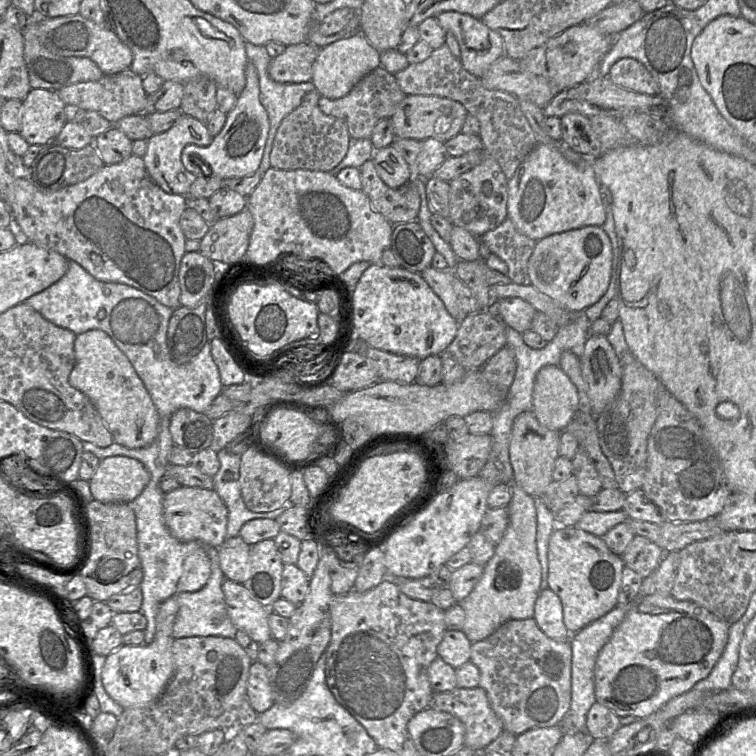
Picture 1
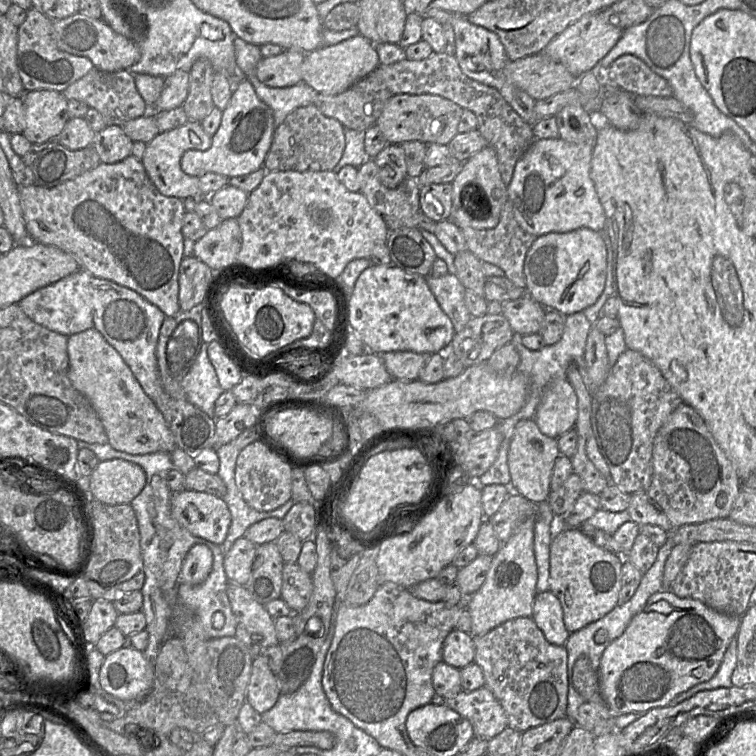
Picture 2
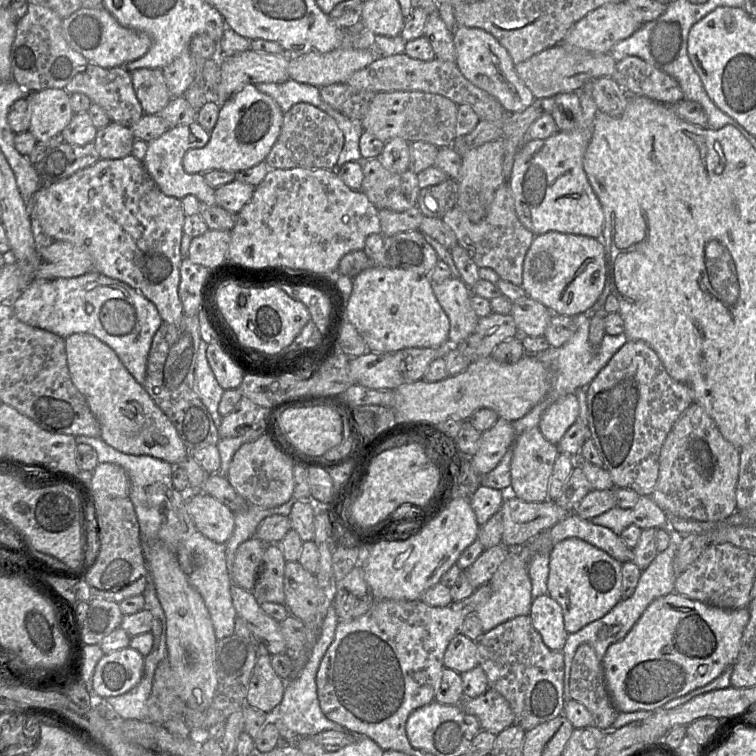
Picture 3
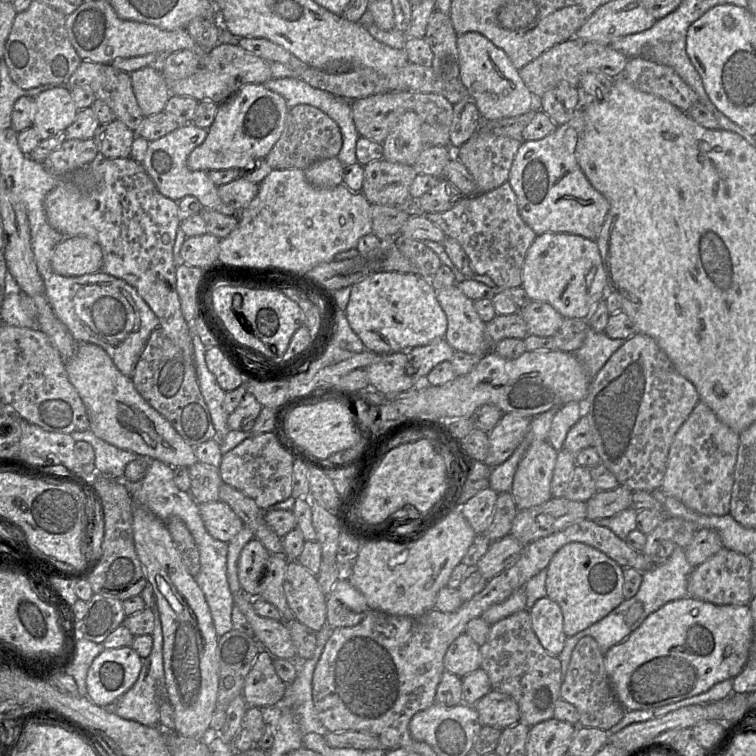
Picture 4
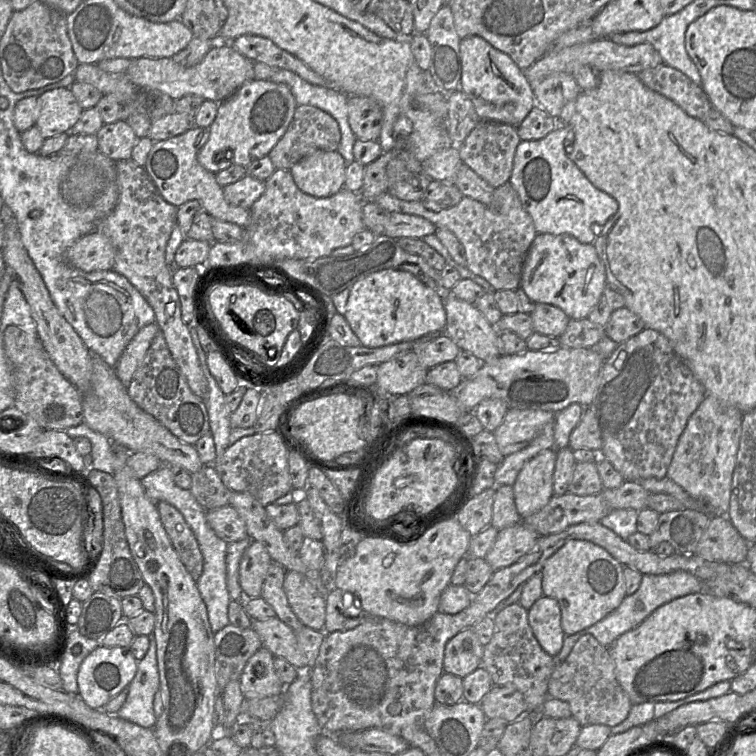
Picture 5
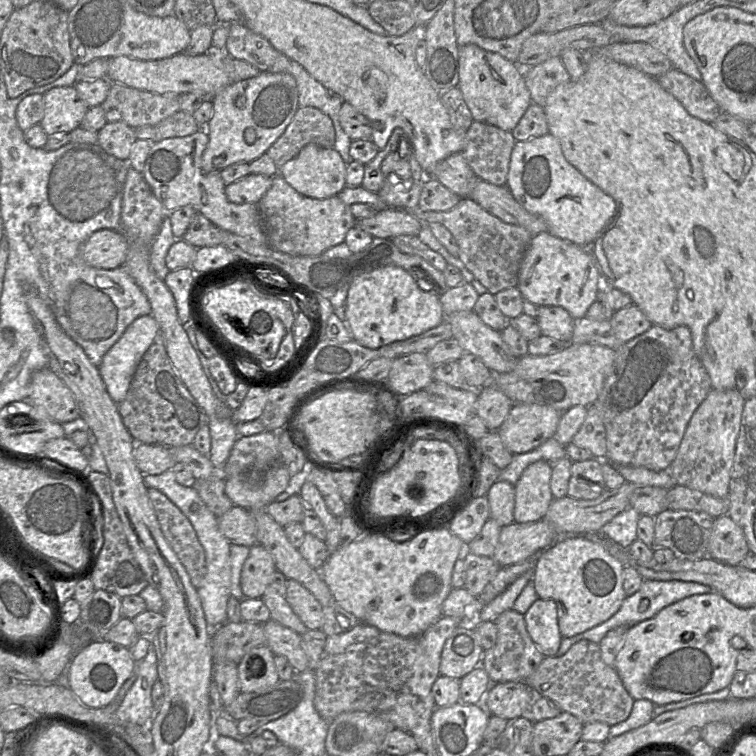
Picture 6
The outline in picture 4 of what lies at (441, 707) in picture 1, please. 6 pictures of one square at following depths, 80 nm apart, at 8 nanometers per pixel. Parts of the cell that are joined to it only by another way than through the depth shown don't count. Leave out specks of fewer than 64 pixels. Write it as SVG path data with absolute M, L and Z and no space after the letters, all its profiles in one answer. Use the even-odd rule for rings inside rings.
M492 689L474 705L483 726L505 729L520 722L520 710L513 697Z

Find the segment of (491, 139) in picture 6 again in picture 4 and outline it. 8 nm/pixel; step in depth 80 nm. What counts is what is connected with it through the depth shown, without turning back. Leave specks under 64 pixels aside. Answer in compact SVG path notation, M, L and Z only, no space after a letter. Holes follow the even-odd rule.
M475 131L466 143L454 150L454 156L466 166L475 180L475 195L494 190L508 181L514 157L522 141L525 140Z

